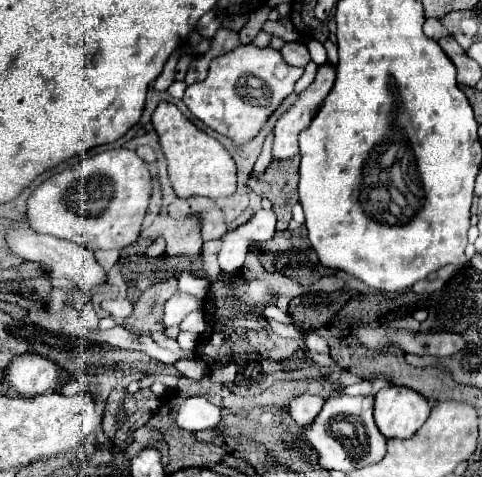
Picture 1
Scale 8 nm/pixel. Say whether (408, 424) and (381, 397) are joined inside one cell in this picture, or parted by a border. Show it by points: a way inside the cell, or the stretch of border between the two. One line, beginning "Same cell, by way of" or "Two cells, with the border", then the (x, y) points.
Same cell, by way of (401, 409)

